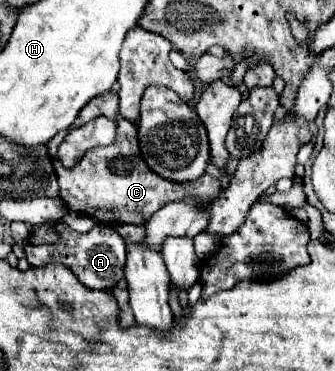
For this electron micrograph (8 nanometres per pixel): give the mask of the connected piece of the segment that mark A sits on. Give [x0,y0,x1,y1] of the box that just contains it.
[24,221,126,289]

